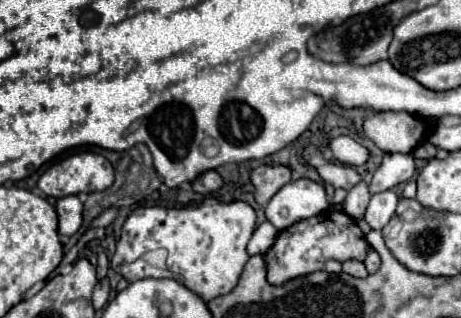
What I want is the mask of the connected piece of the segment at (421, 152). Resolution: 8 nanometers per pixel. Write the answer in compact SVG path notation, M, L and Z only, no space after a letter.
M425 142L419 145L412 154L414 158L429 160L436 156L437 150L438 149L434 145Z

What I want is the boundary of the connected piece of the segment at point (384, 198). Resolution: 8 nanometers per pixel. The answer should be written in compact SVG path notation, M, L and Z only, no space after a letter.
M382 191L382 193L372 195L368 209L366 209L366 215L364 215L366 223L372 229L382 231L382 227L392 219L396 205L398 205L398 195L394 191Z

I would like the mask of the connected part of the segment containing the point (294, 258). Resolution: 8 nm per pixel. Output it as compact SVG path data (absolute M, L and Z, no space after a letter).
M324 211L310 219L298 221L288 229L282 229L274 241L274 245L262 255L266 261L266 277L270 285L284 285L284 281L292 281L292 277L306 277L308 273L316 273L324 269L328 259L336 259L340 263L356 259L364 261L370 251L370 245L360 231L358 223L342 213L342 211Z

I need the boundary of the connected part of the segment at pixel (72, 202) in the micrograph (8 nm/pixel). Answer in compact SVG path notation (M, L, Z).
M70 195L58 199L56 211L58 211L58 233L64 237L72 237L82 227L84 205L78 201L76 195Z

